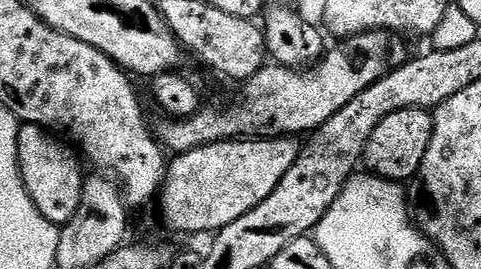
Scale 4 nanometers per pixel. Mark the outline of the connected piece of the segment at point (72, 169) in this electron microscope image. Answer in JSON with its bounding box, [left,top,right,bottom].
[18,123,84,225]

